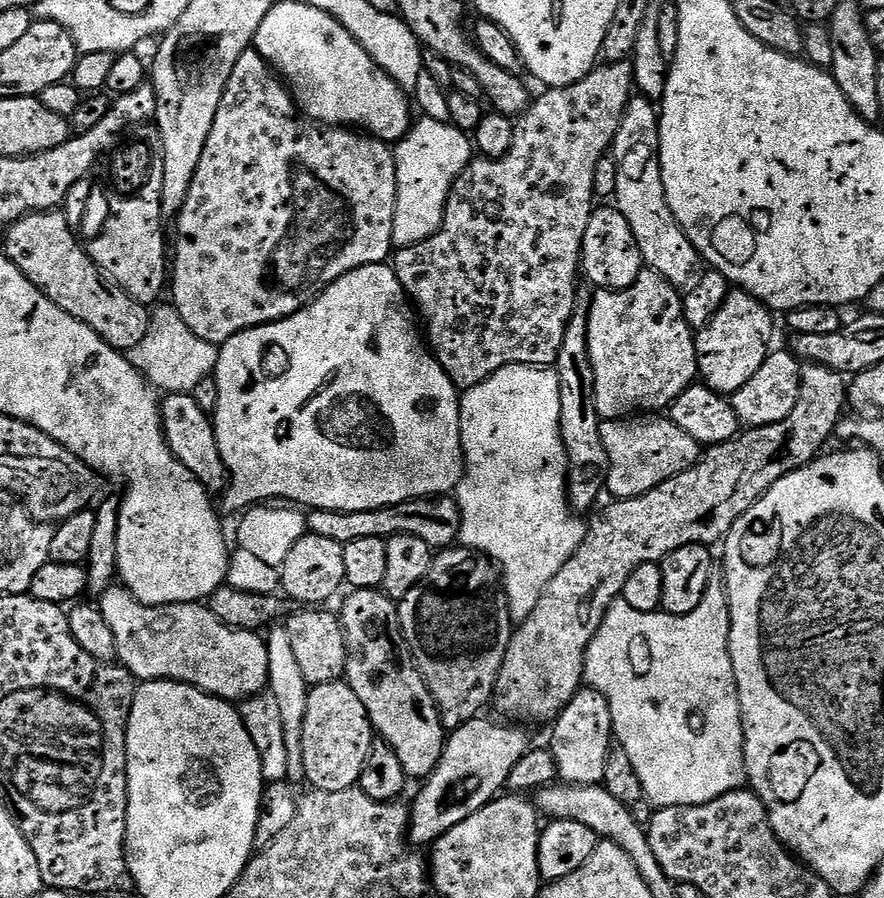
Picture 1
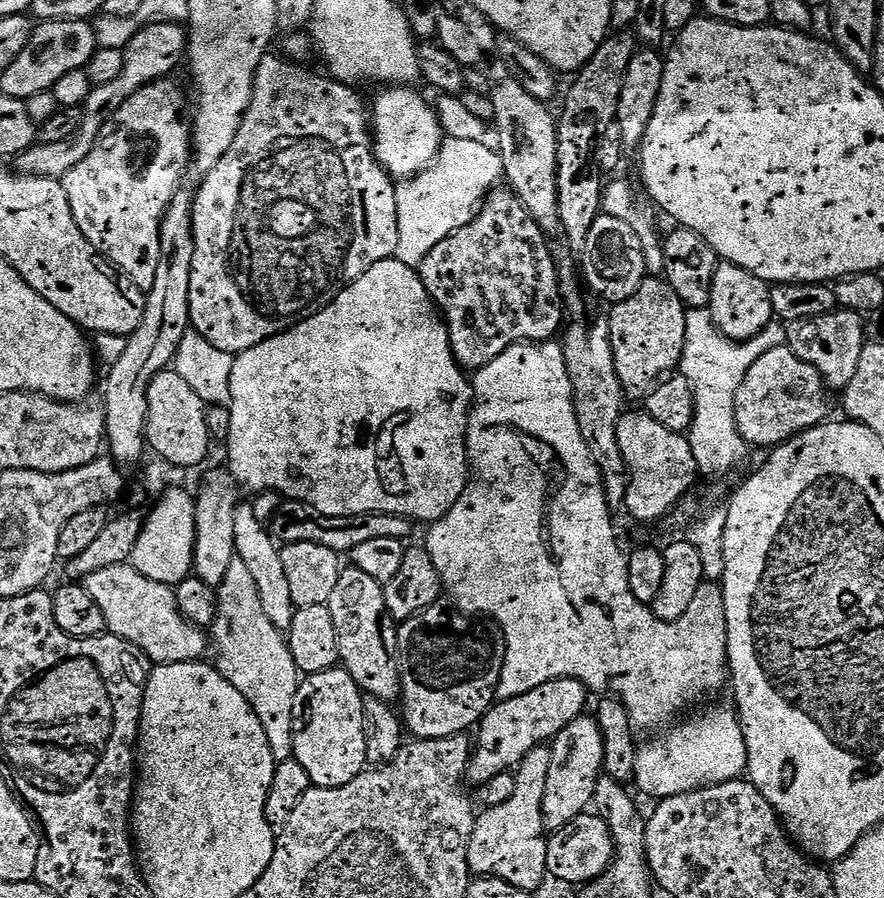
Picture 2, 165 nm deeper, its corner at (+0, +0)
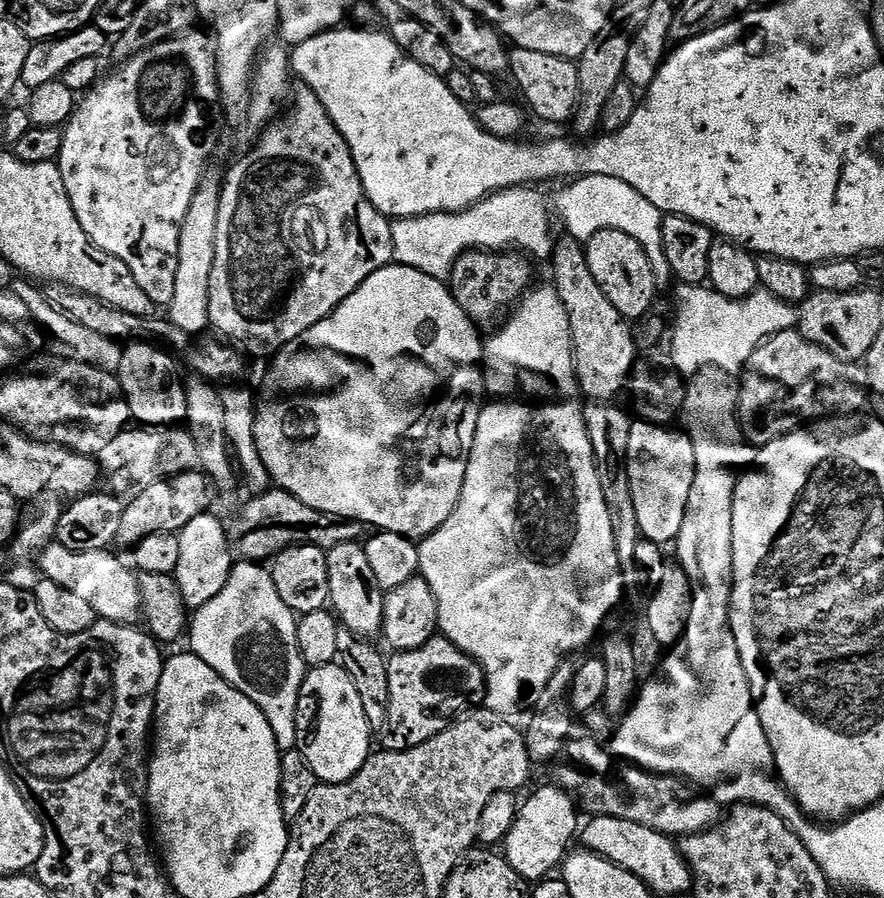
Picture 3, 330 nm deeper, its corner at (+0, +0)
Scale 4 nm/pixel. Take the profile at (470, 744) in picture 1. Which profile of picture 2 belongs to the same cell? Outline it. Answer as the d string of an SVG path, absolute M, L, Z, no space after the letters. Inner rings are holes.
M557 675L554 682L540 682L527 692L521 691L518 698L493 703L479 722L474 736L472 760L468 763L467 779L477 786L489 784L498 774L519 769L530 750L547 745L570 722L585 715L590 699L588 687L580 680L571 680Z

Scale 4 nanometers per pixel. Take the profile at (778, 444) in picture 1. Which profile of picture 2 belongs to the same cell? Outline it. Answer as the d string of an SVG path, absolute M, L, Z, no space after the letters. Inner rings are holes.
M847 310L806 318L789 331L787 347L791 348L794 354L798 354L802 362L810 362L810 366L814 366L814 370L822 374L829 389L846 389L850 386L850 378L854 378L858 370L858 358L862 358L862 350L866 343L864 320L865 317L861 313Z

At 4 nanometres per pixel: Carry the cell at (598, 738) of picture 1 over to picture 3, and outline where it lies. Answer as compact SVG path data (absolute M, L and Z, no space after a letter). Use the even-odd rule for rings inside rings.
M540 788L521 803L514 826L502 845L502 855L508 865L526 882L540 882L551 877L561 867L570 851L568 843L578 836L578 805L563 788Z

